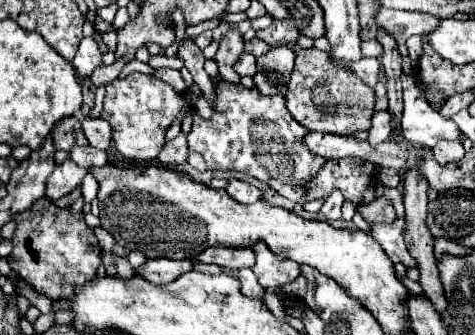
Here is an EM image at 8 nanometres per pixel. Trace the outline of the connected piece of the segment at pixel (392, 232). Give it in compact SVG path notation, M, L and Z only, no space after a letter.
M396 218L390 224L374 222L374 224L370 224L370 228L372 228L372 232L370 232L372 238L384 248L384 252L388 254L388 258L392 262L402 262L404 266L416 266L416 260L410 256L404 236L402 236L402 230L404 230L402 218Z

